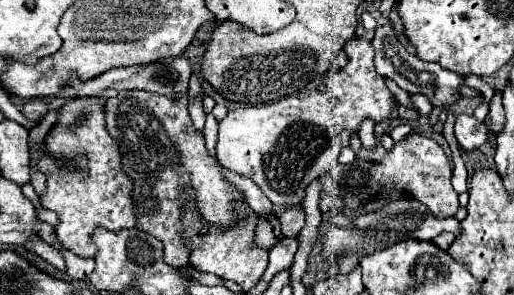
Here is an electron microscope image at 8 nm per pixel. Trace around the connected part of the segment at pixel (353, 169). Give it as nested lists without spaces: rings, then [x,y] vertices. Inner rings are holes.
[[[408,134],[404,140],[398,140],[380,162],[362,160],[356,156],[352,164],[338,164],[324,172],[318,180],[322,182],[322,188],[330,182],[332,192],[336,196],[342,196],[344,206],[350,210],[358,210],[360,206],[382,200],[388,194],[396,194],[398,198],[414,198],[422,202],[424,206],[428,206],[434,218],[444,220],[448,216],[454,216],[458,210],[458,194],[454,192],[450,178],[452,168],[442,146],[438,146],[432,138]]]

